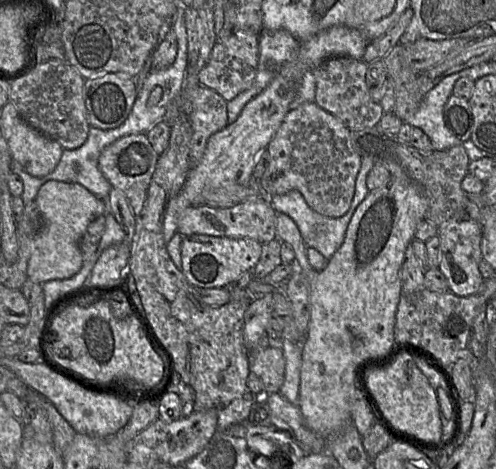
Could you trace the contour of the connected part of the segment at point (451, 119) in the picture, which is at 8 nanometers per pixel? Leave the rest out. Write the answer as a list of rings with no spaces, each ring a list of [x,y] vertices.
[[[452,94],[445,104],[444,118],[450,130],[462,142],[470,140],[473,115],[467,99]]]

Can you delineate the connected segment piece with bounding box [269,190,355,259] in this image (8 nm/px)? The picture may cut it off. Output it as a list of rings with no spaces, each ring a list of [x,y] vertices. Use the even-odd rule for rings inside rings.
[[[298,190],[269,196],[276,213],[284,213],[297,224],[308,247],[317,249],[330,259],[344,240],[344,236],[355,209],[349,209],[340,217],[327,217],[313,210]]]

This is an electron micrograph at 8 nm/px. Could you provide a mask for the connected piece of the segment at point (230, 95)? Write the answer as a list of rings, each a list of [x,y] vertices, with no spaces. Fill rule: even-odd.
[[[233,30],[230,35],[217,35],[208,62],[198,75],[200,85],[215,90],[227,102],[247,90],[254,82],[259,64],[260,35],[249,30]]]

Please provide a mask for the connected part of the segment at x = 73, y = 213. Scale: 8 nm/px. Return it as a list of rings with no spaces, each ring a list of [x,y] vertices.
[[[48,180],[40,187],[36,202],[42,215],[43,227],[32,247],[27,268],[28,278],[41,284],[71,278],[83,265],[80,240],[89,224],[108,212],[107,204],[80,184],[57,180]]]

